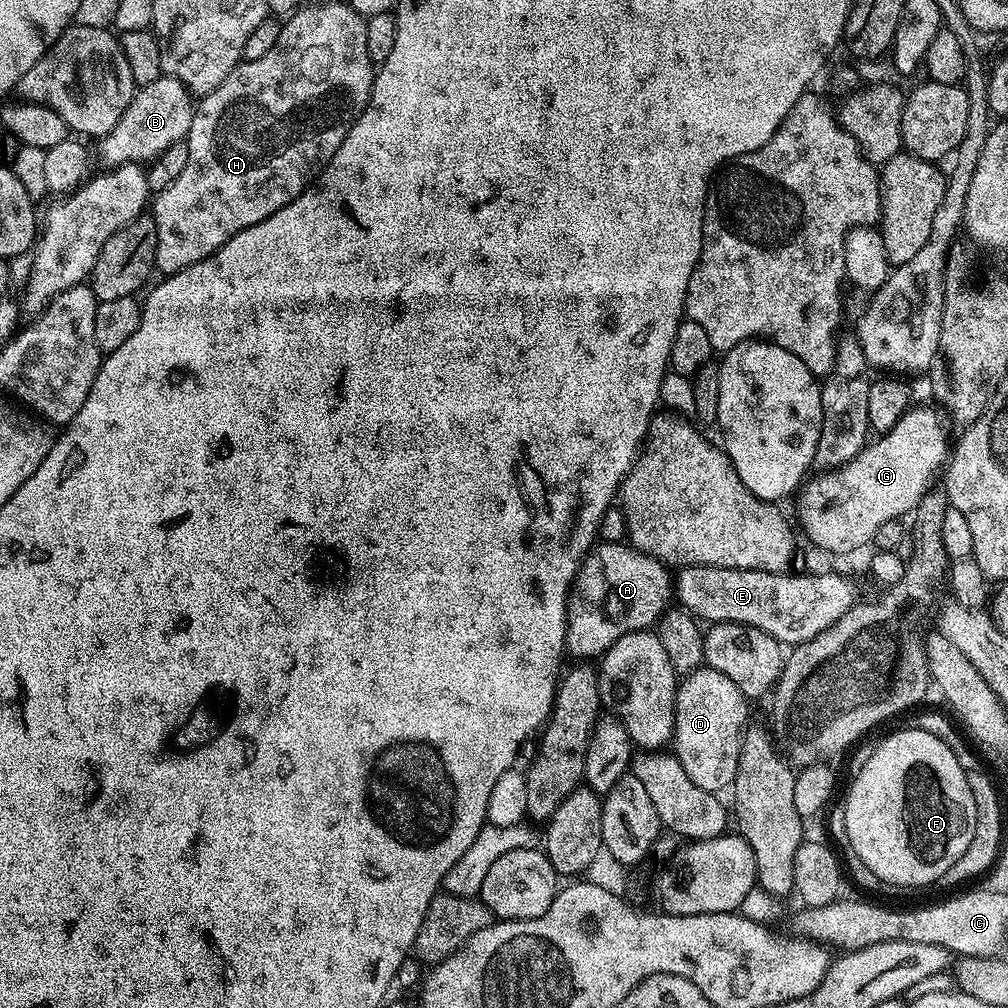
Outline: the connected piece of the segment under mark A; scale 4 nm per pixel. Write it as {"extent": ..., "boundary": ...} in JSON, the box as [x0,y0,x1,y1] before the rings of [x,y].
{"extent":[564,542,674,658],"boundary":[[[628,542],[597,543],[580,565],[568,595],[568,625],[564,639],[567,655],[576,656],[572,658],[603,656],[618,638],[651,629],[673,600],[674,576],[669,565],[639,552]]]}

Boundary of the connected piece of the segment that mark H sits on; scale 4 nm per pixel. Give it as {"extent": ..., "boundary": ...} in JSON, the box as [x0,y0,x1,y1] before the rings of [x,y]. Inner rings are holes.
{"extent":[150,3,374,276],"boundary":[[[351,3],[320,4],[317,8],[306,8],[306,6],[296,8],[281,23],[278,42],[274,42],[272,49],[263,58],[244,60],[237,64],[236,69],[213,92],[207,93],[201,99],[204,100],[201,104],[199,101],[195,105],[192,125],[186,137],[190,158],[182,169],[182,174],[178,174],[178,178],[174,178],[174,182],[170,182],[166,190],[155,193],[150,204],[150,215],[158,230],[155,271],[164,276],[172,276],[178,270],[186,270],[186,266],[194,266],[194,262],[202,262],[202,258],[214,254],[227,240],[234,238],[234,234],[270,218],[270,214],[282,210],[282,206],[294,202],[294,198],[301,196],[304,189],[320,175],[325,164],[330,162],[330,158],[334,158],[338,146],[342,146],[346,134],[368,105],[368,100],[372,96],[373,79],[374,65],[370,62],[370,54],[366,54],[366,19],[354,11]]]}

